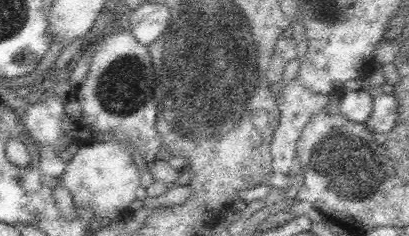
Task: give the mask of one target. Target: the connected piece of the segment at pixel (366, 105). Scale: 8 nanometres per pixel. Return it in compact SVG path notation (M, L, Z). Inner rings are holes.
M352 85L342 92L335 112L350 122L364 124L371 116L373 104L373 97L365 89Z

